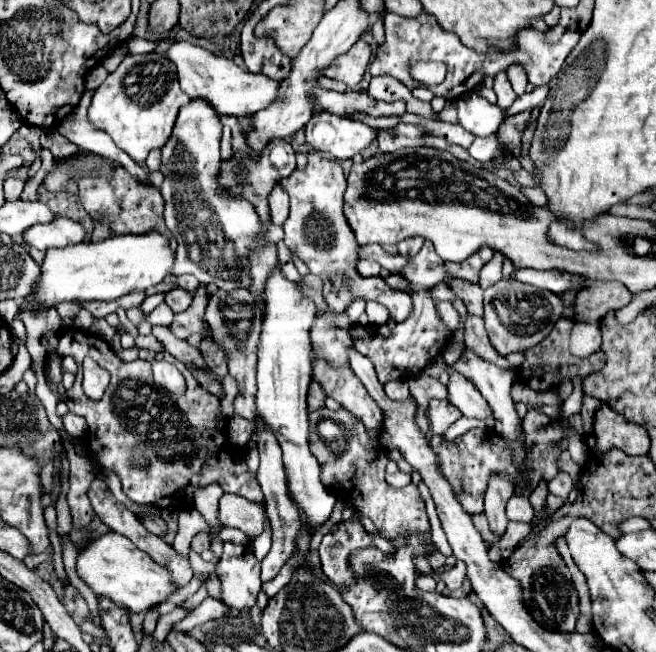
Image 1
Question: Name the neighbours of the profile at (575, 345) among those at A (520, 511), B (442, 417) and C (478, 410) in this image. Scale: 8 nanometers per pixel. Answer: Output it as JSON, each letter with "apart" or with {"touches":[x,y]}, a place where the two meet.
{"A":"apart","B":"apart","C":"apart"}

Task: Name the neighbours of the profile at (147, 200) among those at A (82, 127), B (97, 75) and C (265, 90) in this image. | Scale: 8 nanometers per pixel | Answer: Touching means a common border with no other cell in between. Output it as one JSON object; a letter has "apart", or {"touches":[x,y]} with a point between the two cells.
{"A":{"touches":[129,171]},"B":"apart","C":"apart"}

